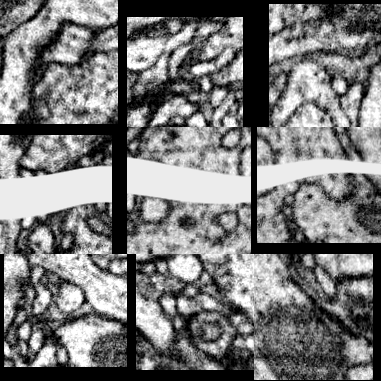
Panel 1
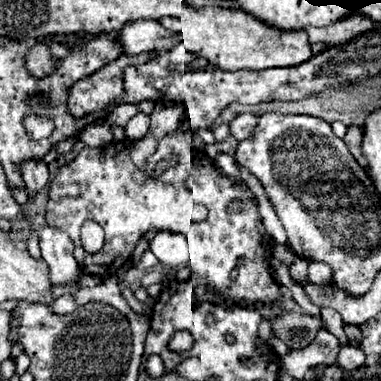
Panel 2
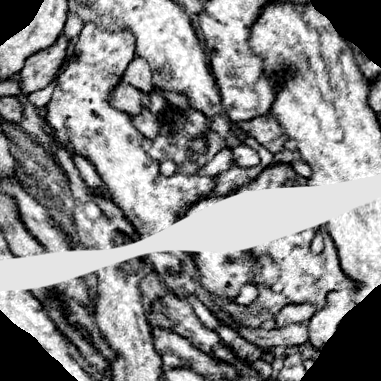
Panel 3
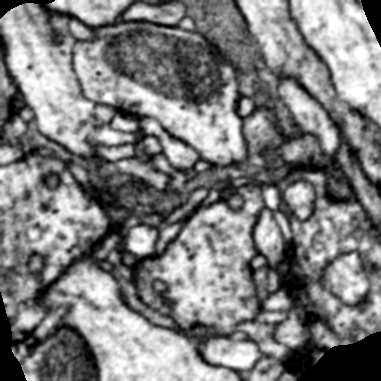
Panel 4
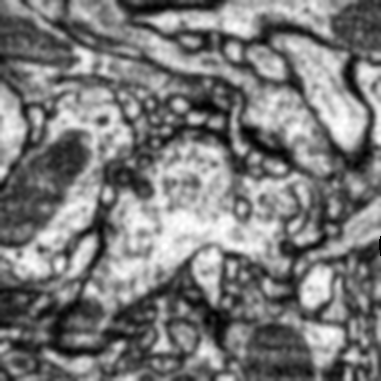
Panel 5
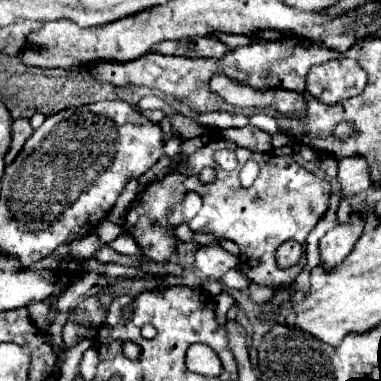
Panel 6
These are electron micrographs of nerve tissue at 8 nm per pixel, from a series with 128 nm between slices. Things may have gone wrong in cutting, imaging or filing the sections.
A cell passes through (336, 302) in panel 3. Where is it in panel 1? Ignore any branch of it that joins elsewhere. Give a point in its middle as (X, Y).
(69, 299)

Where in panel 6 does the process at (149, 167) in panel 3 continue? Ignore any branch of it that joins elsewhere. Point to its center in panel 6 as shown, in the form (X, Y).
(97, 147)

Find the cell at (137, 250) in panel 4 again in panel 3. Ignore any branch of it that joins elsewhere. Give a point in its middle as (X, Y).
(245, 156)

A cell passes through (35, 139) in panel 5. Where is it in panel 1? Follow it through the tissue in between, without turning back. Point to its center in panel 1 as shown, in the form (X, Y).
(349, 103)

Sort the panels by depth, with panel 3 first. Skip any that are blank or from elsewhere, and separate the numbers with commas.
3, 4, 6, 2, 5, 1

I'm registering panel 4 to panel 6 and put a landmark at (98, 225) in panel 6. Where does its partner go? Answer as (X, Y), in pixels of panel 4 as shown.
(123, 119)

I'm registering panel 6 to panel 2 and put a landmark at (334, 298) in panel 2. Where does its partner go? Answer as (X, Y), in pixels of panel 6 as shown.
(47, 282)

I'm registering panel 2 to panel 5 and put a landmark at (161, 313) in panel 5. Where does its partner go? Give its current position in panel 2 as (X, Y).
(220, 329)

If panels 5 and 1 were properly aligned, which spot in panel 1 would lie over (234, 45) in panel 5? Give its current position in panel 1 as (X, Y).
(134, 50)

